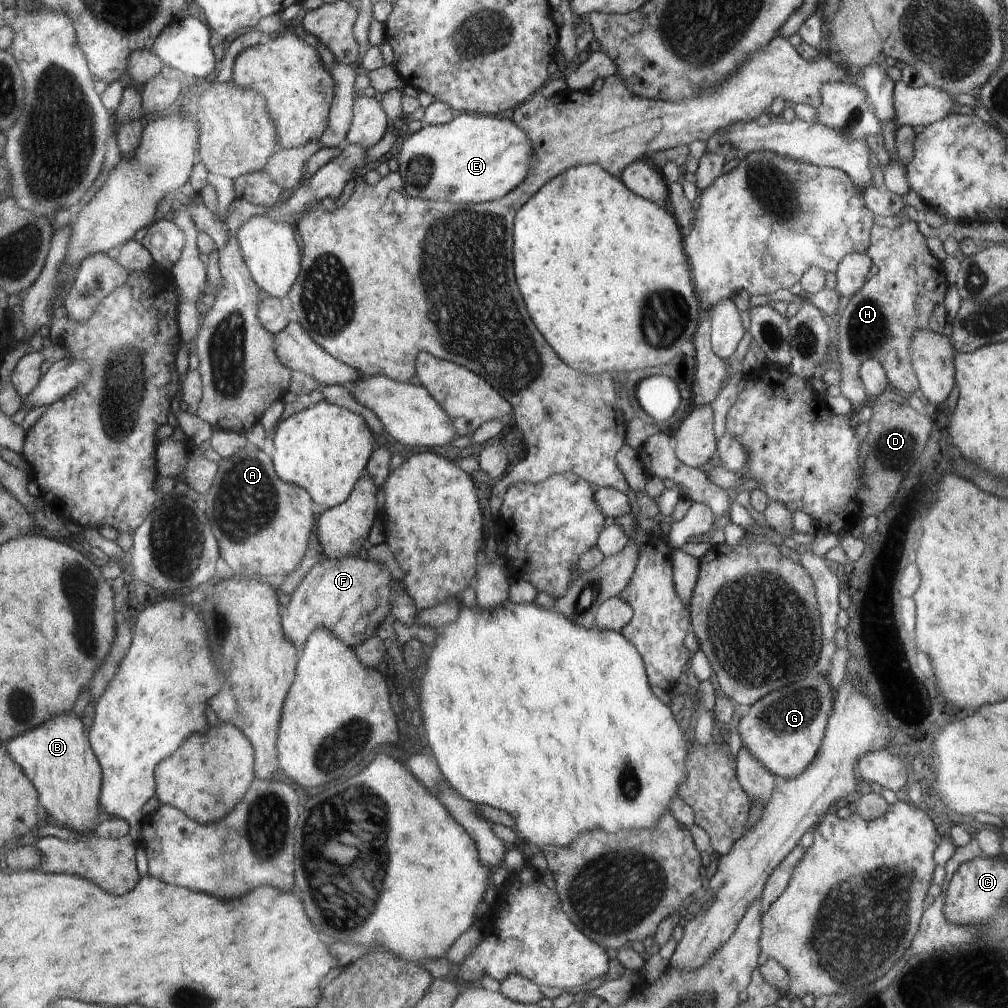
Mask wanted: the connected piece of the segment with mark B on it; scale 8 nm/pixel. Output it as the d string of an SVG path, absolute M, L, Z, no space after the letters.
M74 712L58 716L58 720L50 720L50 724L42 724L42 728L36 728L8 744L10 756L22 764L22 770L38 789L50 822L76 833L90 833L100 824L96 818L100 816L98 804L101 803L100 784L103 784L100 780L101 764Z

